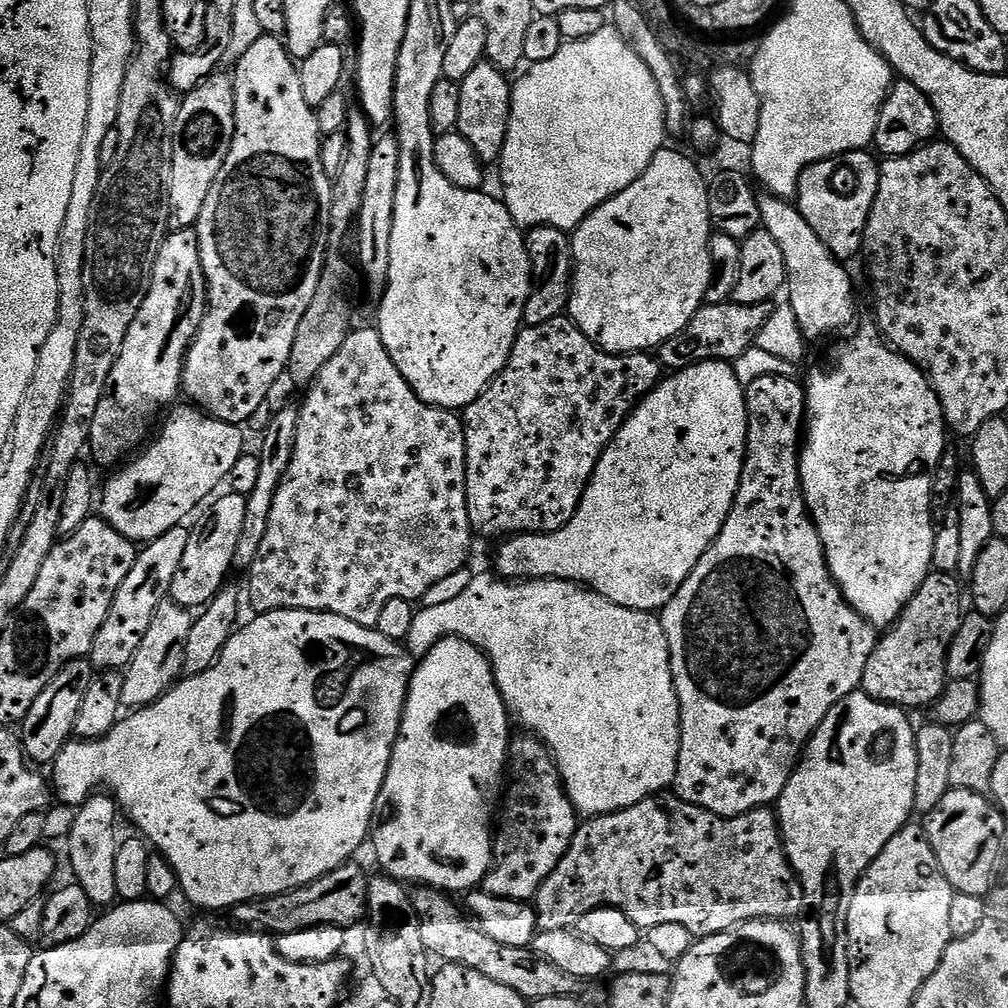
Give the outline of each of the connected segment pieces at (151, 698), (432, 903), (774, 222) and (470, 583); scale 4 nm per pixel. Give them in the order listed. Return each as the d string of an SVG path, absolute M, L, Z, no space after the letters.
M171 598L163 600L158 610L154 610L154 622L150 622L150 627L146 629L146 638L142 638L134 658L123 669L122 702L125 709L135 710L154 703L181 679L186 638L190 638L193 619L193 613L189 609L175 604Z
M420 886L411 893L411 898L420 916L425 950L435 959L437 956L440 962L461 964L470 970L478 970L478 974L486 974L486 978L499 982L501 986L510 986L510 990L529 1002L538 998L574 996L581 991L582 981L566 974L562 966L554 966L554 962L542 958L531 948L502 946L502 942L494 942L494 938L490 938L490 934L486 934L461 905L460 909L452 901L455 899L449 893Z
M767 190L761 191L758 195L758 214L760 226L782 250L788 275L786 302L798 317L805 341L812 342L823 336L832 336L843 328L851 329L857 323L856 292L852 289L851 274L844 269L847 267L834 254L830 254L826 242L814 234L810 222L802 218L799 208L791 199L775 196Z
M466 566L462 570L454 570L442 582L437 582L422 594L419 603L425 606L416 611L414 622L410 626L410 634L406 641L408 653L413 658L419 658L427 654L438 641L447 636L457 636L474 646L478 646L486 654L486 658L492 664L494 678L498 690L504 699L504 705L509 713L521 724L525 733L539 738L543 744L548 745L549 752L555 760L564 788L568 791L568 797L577 813L584 818L605 816L611 812L617 812L623 808L634 806L642 802L648 796L663 793L664 788L676 779L676 767L678 766L678 750L680 749L680 703L674 690L672 681L672 667L670 666L670 650L666 642L664 627L660 616L651 612L639 612L626 606L618 606L610 602L602 594L593 592L592 589L572 583L570 580L525 580L523 582L509 582L499 575L476 576L472 580L471 567Z

